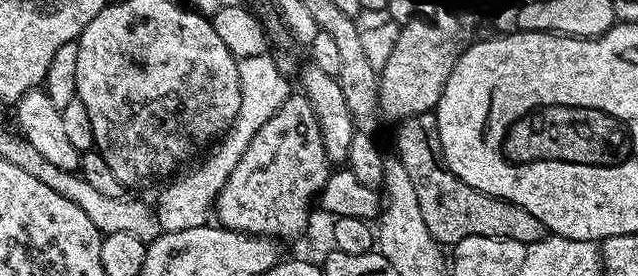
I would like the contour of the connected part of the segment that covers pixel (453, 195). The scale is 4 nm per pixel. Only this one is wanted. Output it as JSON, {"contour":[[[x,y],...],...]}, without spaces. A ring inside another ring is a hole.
{"contour":[[[421,117],[400,120],[395,155],[415,184],[415,197],[419,197],[419,210],[423,213],[427,229],[431,229],[431,237],[435,237],[442,245],[456,245],[463,237],[510,239],[526,245],[546,238],[547,232],[539,217],[531,217],[527,209],[506,199],[491,197],[457,178],[445,166],[439,154],[436,126],[425,121]]]}

